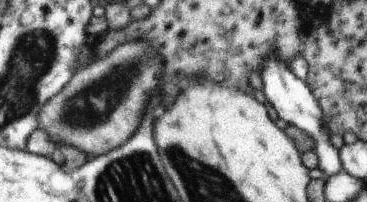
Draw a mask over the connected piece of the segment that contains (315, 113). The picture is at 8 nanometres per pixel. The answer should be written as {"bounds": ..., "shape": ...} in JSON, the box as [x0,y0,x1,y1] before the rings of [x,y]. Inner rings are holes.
{"bounds":[259,56,342,177],"shape":[[[274,56],[266,58],[266,64],[262,66],[259,72],[260,81],[262,82],[262,92],[264,98],[269,103],[270,108],[275,112],[276,118],[282,122],[302,130],[304,134],[308,134],[312,138],[312,150],[316,154],[316,166],[322,173],[328,177],[342,171],[341,160],[336,150],[330,142],[329,131],[324,124],[322,118],[322,110],[320,104],[316,100],[316,96],[312,94],[312,90],[306,86],[305,82],[299,80],[292,74],[284,62],[276,60]]]}

